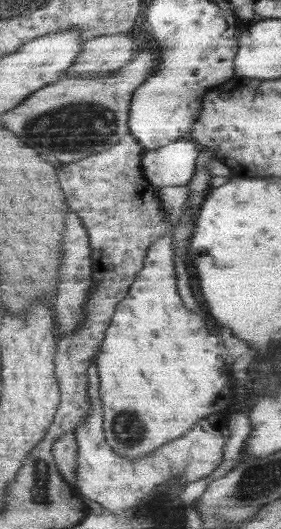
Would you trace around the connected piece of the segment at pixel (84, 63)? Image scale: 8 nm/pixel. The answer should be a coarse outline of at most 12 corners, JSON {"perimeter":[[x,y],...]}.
{"perimeter":[[126,35],[83,43],[65,77],[110,77],[130,64],[136,43]]}

